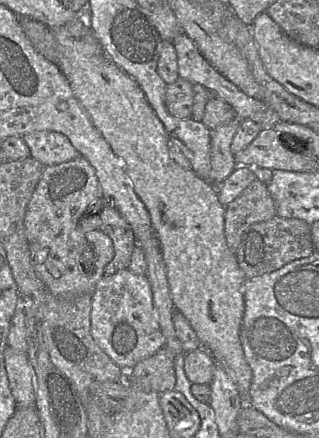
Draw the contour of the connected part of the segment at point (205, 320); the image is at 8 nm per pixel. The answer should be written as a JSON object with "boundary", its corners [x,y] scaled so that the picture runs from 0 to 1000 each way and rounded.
{"boundary":[[[194,62],[163,64],[182,98],[176,151],[204,174],[223,205],[379,365],[429,447],[461,477],[524,616],[545,703],[564,710],[614,758],[633,790],[690,831],[746,884],[759,927],[781,922],[790,842],[774,829],[752,779],[752,749],[768,710],[765,648],[774,635],[705,546],[705,479],[674,425],[627,406],[602,386],[577,386],[530,356],[520,297],[458,228],[429,187],[364,148],[326,116],[232,87]]]}

